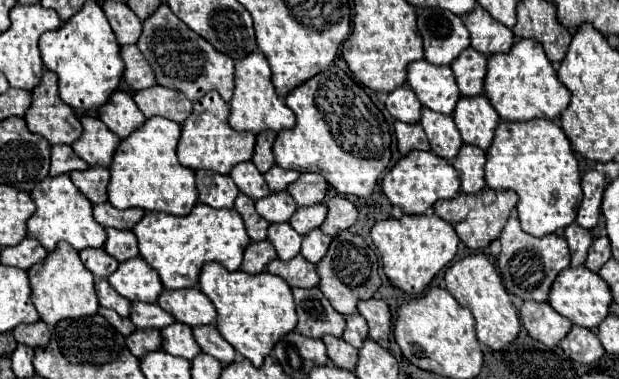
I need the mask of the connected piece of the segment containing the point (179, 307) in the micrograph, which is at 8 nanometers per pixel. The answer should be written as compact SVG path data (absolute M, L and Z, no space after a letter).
M197 288L163 290L157 298L157 304L175 320L189 326L215 322L215 308L211 306L211 300Z

